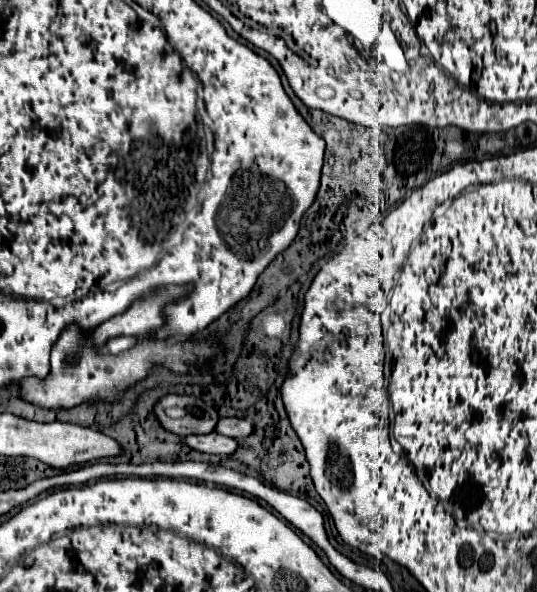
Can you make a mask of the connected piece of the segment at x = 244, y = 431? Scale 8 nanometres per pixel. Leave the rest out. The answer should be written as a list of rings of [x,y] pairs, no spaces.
[[[228,417],[228,419],[220,419],[218,421],[218,427],[216,427],[218,433],[226,435],[226,437],[234,437],[234,439],[244,439],[248,435],[254,433],[254,423],[250,419],[236,419],[236,417]]]

